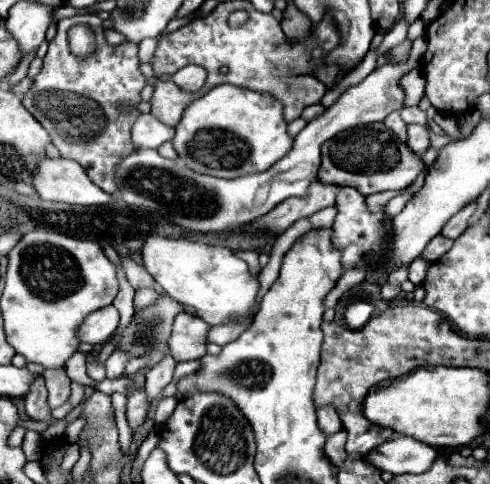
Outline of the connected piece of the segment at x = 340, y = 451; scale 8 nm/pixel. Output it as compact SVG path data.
M340 429L340 433L334 433L332 437L328 437L326 441L326 455L330 457L330 461L340 467L344 457L346 457L346 451L344 451L344 445L346 445L346 439L348 439L348 433L346 429Z

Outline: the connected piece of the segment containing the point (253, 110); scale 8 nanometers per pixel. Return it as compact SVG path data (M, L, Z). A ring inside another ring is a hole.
M218 85L192 101L172 139L178 157L196 173L234 179L248 173L270 169L280 157L292 149L292 137L286 133L282 105L268 93L248 91L236 85ZM218 163L220 167L212 167Z

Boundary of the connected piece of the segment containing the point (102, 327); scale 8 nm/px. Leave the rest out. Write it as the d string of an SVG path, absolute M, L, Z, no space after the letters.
M108 305L108 307L102 307L102 309L94 311L80 325L78 341L90 343L90 345L106 343L108 337L116 331L118 321L120 321L120 315L118 315L114 305Z

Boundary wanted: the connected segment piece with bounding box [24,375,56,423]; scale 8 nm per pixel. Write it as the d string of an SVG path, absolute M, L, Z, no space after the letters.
M38 375L34 379L34 383L30 385L30 391L28 395L24 397L24 403L26 403L26 413L30 419L36 419L36 421L48 421L48 423L54 423L56 419L50 417L50 409L48 409L48 391L44 387L44 377Z

